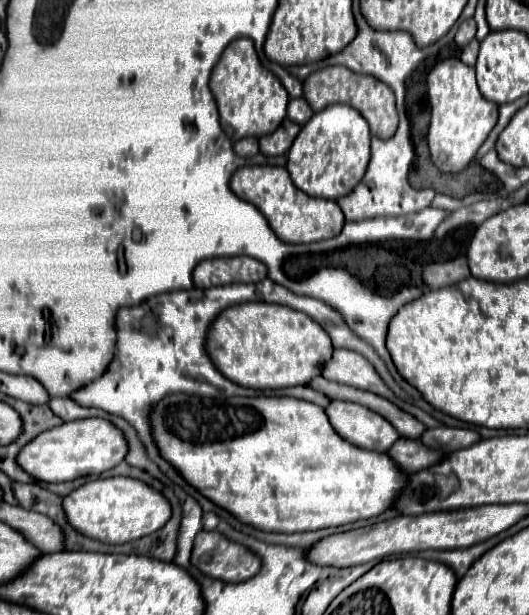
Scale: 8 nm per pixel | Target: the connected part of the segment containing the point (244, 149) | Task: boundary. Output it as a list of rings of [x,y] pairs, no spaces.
[[[239,139],[233,143],[233,151],[239,157],[253,157],[259,153],[259,143],[257,139]]]

